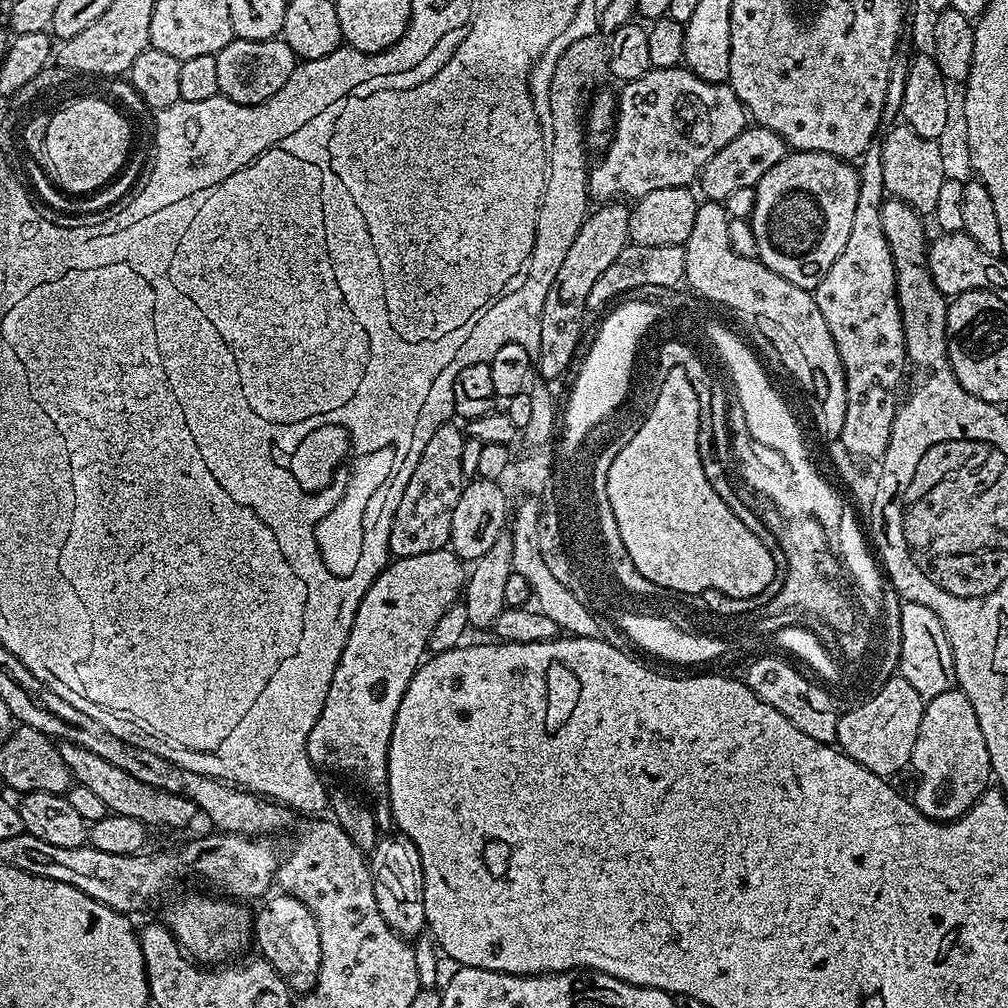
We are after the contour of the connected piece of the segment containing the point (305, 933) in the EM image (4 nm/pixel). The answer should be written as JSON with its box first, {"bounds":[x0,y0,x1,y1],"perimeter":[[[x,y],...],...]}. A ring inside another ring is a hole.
{"bounds":[254,894,322,993],"perimeter":[[[283,894],[275,895],[269,895],[263,901],[264,909],[254,918],[254,936],[258,941],[258,948],[260,944],[261,950],[264,951],[261,952],[263,959],[272,965],[293,993],[311,992],[322,962],[322,942],[318,934],[318,922],[312,911],[302,902],[298,902],[298,898]]]}

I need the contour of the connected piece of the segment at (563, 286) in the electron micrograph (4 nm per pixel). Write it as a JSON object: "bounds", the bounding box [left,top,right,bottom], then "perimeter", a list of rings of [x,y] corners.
{"bounds":[536,201,631,380],"perimeter":[[[612,201],[593,209],[566,252],[562,268],[551,283],[542,306],[541,342],[536,353],[536,370],[546,380],[560,377],[571,364],[578,348],[587,313],[590,289],[599,275],[614,262],[629,243],[629,214],[631,209],[622,202]]]}

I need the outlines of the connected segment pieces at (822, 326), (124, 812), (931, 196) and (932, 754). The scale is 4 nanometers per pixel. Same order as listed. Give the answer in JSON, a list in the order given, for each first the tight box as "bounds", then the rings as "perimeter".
[{"bounds":[682,202,846,407],"perimeter":[[[704,202],[697,207],[694,230],[690,230],[690,238],[682,246],[686,254],[684,278],[687,287],[697,297],[705,296],[724,308],[749,312],[752,318],[771,318],[784,325],[799,342],[810,363],[816,367],[819,388],[831,394],[833,407],[841,407],[846,396],[846,374],[838,354],[838,345],[832,337],[834,329],[828,325],[826,318],[822,318],[822,310],[818,310],[815,295],[807,288],[794,286],[794,282],[786,282],[786,278],[774,274],[774,270],[761,264],[759,259],[751,255],[739,256],[732,249],[732,236],[728,233],[724,208],[725,205],[720,202]]]},{"bounds":[58,741,198,828],"perimeter":[[[61,741],[58,746],[62,760],[72,774],[75,783],[86,786],[102,802],[106,802],[109,813],[114,816],[138,818],[145,826],[158,828],[184,828],[195,816],[198,809],[194,802],[185,796],[170,794],[166,790],[154,790],[154,786],[146,786],[146,782],[138,782],[126,770],[118,770],[118,766],[110,766],[110,762],[98,758],[98,754],[90,754],[90,750],[82,750],[82,746]]]},{"bounds":[879,122,946,213],"perimeter":[[[903,122],[897,124],[897,128],[892,128],[885,134],[884,144],[879,145],[885,193],[910,205],[918,213],[935,213],[939,206],[938,194],[946,179],[944,152],[937,141],[922,138],[922,134],[914,134],[914,130],[910,130]]]},{"bounds":[910,688,993,822],"perimeter":[[[958,688],[938,694],[925,703],[910,768],[916,771],[915,806],[926,818],[937,822],[965,816],[980,795],[989,791],[993,774],[986,738],[982,738],[978,714],[974,713],[970,700]]]}]

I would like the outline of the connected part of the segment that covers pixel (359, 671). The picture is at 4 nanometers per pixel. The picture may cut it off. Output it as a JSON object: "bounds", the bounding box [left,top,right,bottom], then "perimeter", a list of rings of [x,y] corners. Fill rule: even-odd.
{"bounds":[310,547,465,830],"perimeter":[[[451,547],[430,550],[430,554],[396,558],[384,567],[360,599],[358,614],[354,614],[354,626],[350,626],[342,658],[338,658],[338,666],[330,682],[322,714],[318,714],[314,730],[310,730],[310,762],[316,765],[317,769],[329,768],[332,772],[341,772],[342,775],[357,780],[372,795],[370,807],[380,830],[393,827],[392,807],[388,797],[388,747],[402,694],[406,694],[410,678],[414,678],[417,668],[425,659],[428,639],[434,626],[438,626],[438,618],[442,618],[448,607],[461,599],[465,579],[465,565]]]}

